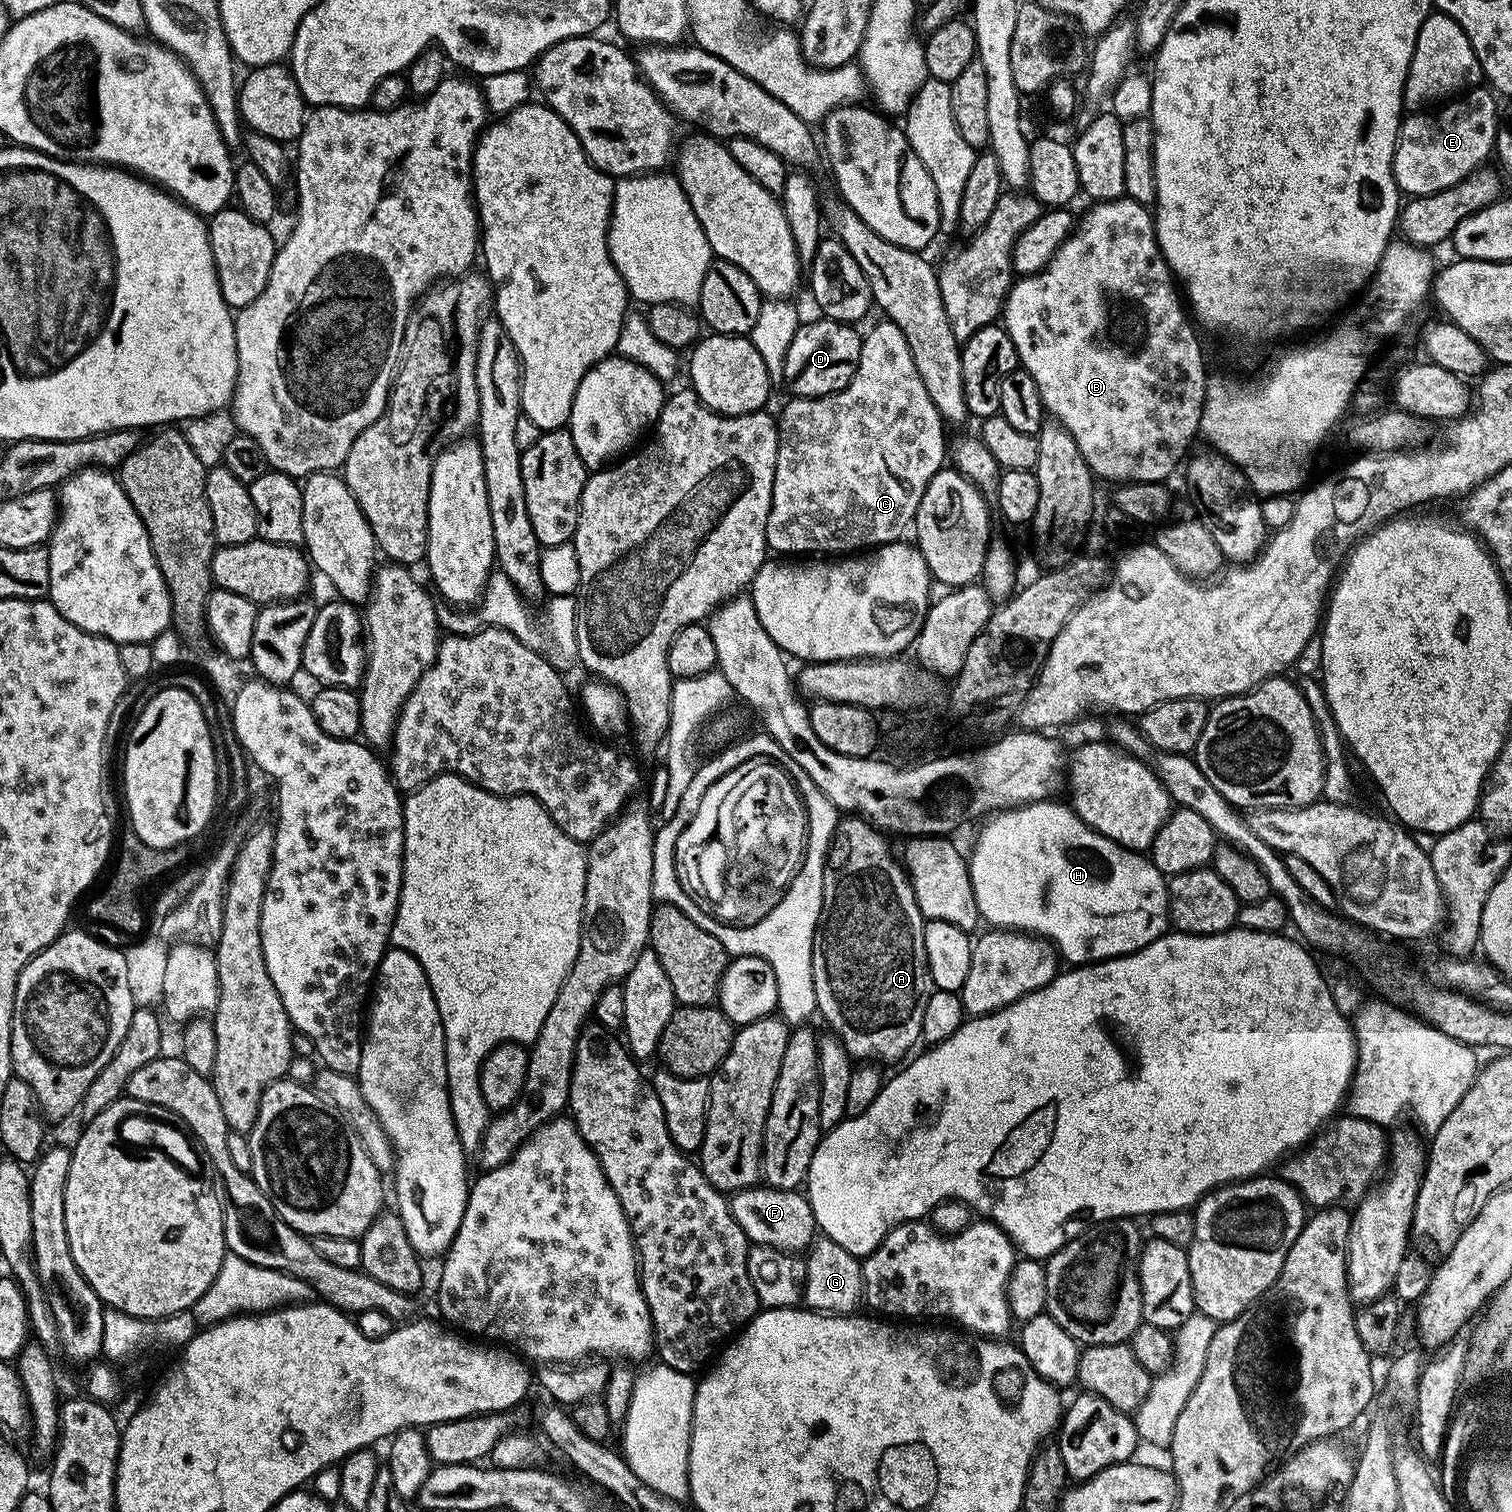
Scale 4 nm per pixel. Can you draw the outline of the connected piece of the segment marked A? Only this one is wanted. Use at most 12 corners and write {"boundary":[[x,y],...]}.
{"boundary":[[839,821],[812,943],[849,1056],[903,1061],[934,990],[881,829]]}

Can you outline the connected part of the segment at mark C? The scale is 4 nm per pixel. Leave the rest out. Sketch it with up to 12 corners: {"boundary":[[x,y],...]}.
{"boundary":[[881,319],[779,413],[775,552],[901,539],[945,420]]}

